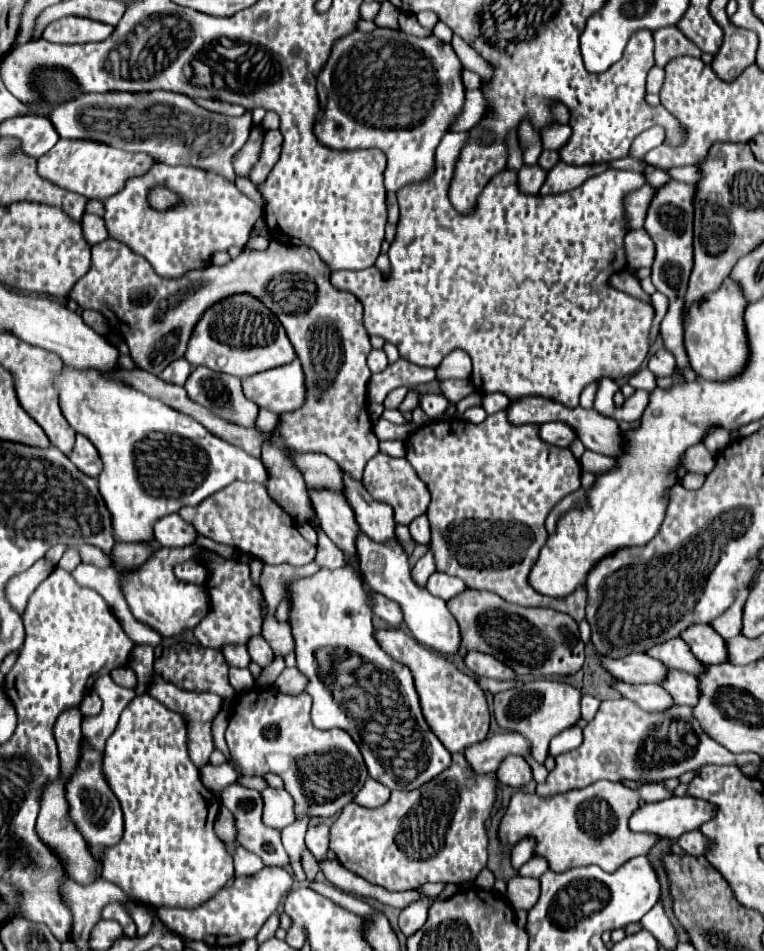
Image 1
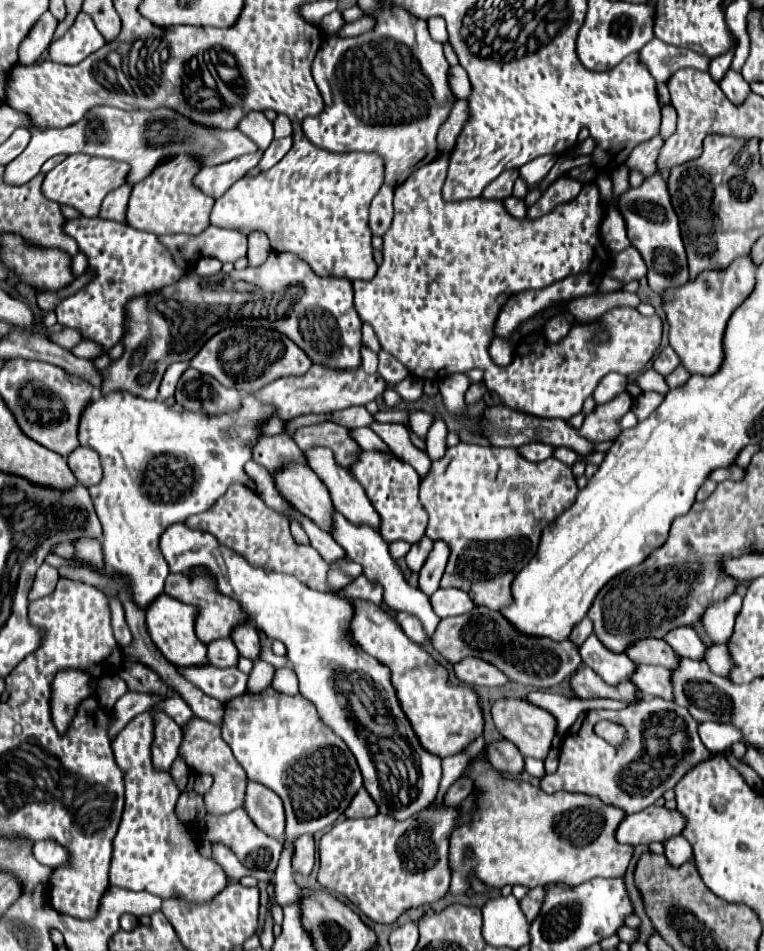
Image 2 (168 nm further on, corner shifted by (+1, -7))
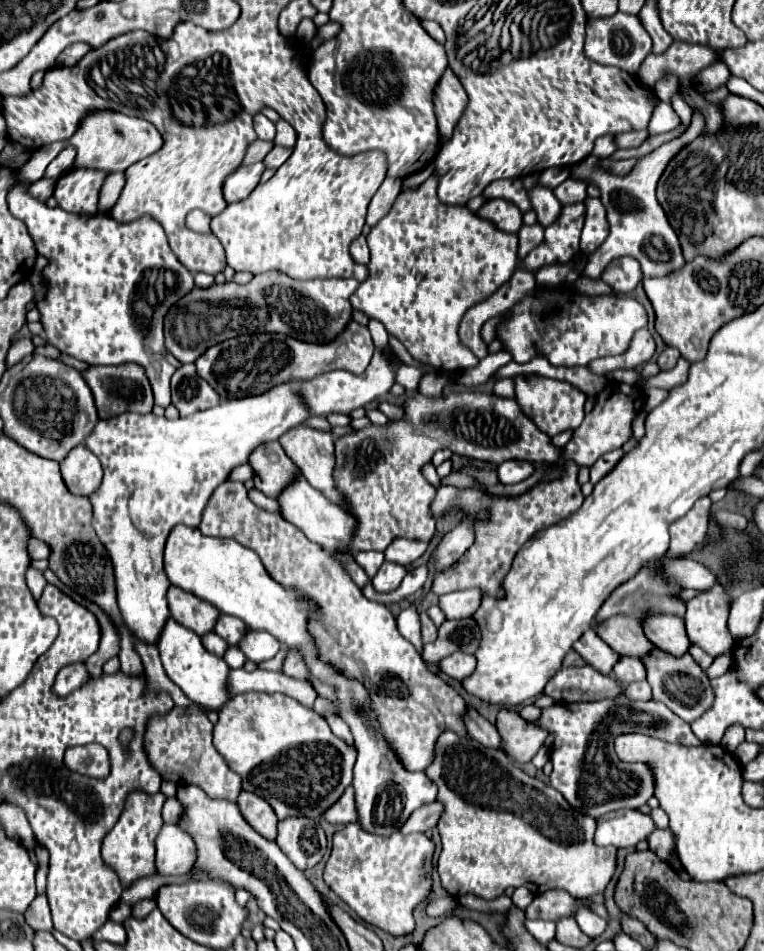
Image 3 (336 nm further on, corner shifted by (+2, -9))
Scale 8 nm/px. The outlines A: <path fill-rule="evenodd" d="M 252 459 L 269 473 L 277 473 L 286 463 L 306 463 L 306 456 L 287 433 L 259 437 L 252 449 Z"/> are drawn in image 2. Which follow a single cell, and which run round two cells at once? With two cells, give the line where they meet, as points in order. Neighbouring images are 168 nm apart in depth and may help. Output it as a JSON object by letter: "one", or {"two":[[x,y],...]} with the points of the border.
{"A":"one"}

